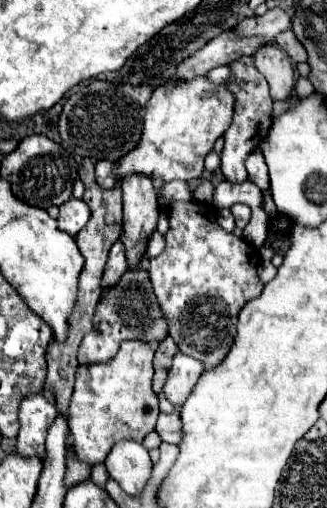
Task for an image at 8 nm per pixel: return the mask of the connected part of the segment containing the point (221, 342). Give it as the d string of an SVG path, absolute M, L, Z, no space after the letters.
M174 201L170 205L168 217L170 217L170 229L166 233L166 249L158 257L150 259L150 269L148 269L150 283L162 307L162 315L168 323L168 335L174 339L180 353L202 361L204 369L210 371L218 363L222 363L222 359L228 355L234 343L240 309L262 293L264 283L258 279L256 273L258 253L252 243L246 243L234 233L224 231L216 223L216 207L208 203Z

